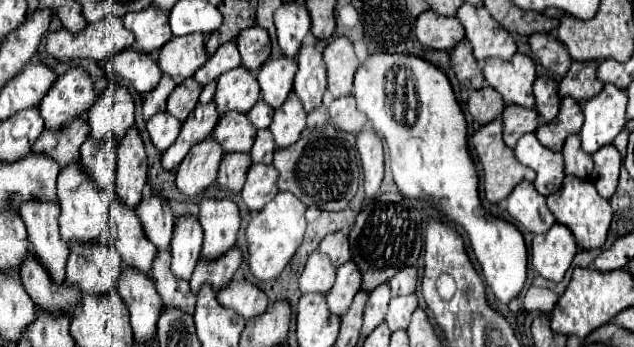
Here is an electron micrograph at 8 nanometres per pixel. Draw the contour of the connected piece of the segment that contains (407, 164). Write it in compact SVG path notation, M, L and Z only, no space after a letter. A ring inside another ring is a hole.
M369 55L355 73L353 97L371 127L389 147L391 171L401 193L427 197L439 211L461 225L483 269L485 283L501 303L509 303L527 279L527 247L521 231L483 209L479 199L479 175L467 145L467 121L455 99L447 75L417 55Z

